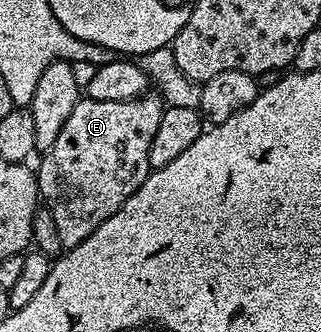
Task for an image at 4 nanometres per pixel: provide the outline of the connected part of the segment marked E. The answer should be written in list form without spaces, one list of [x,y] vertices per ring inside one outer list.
[[[145,94],[128,101],[94,101],[82,98],[74,106],[70,118],[66,118],[66,126],[62,126],[54,146],[39,157],[40,168],[35,169],[36,184],[40,188],[40,199],[43,207],[54,214],[54,222],[58,226],[58,238],[62,238],[65,249],[78,246],[106,218],[115,214],[146,182],[148,173],[153,171],[150,166],[150,142],[154,142],[154,133],[158,130],[158,122],[162,122],[162,114],[166,107],[165,101],[156,94]]]

